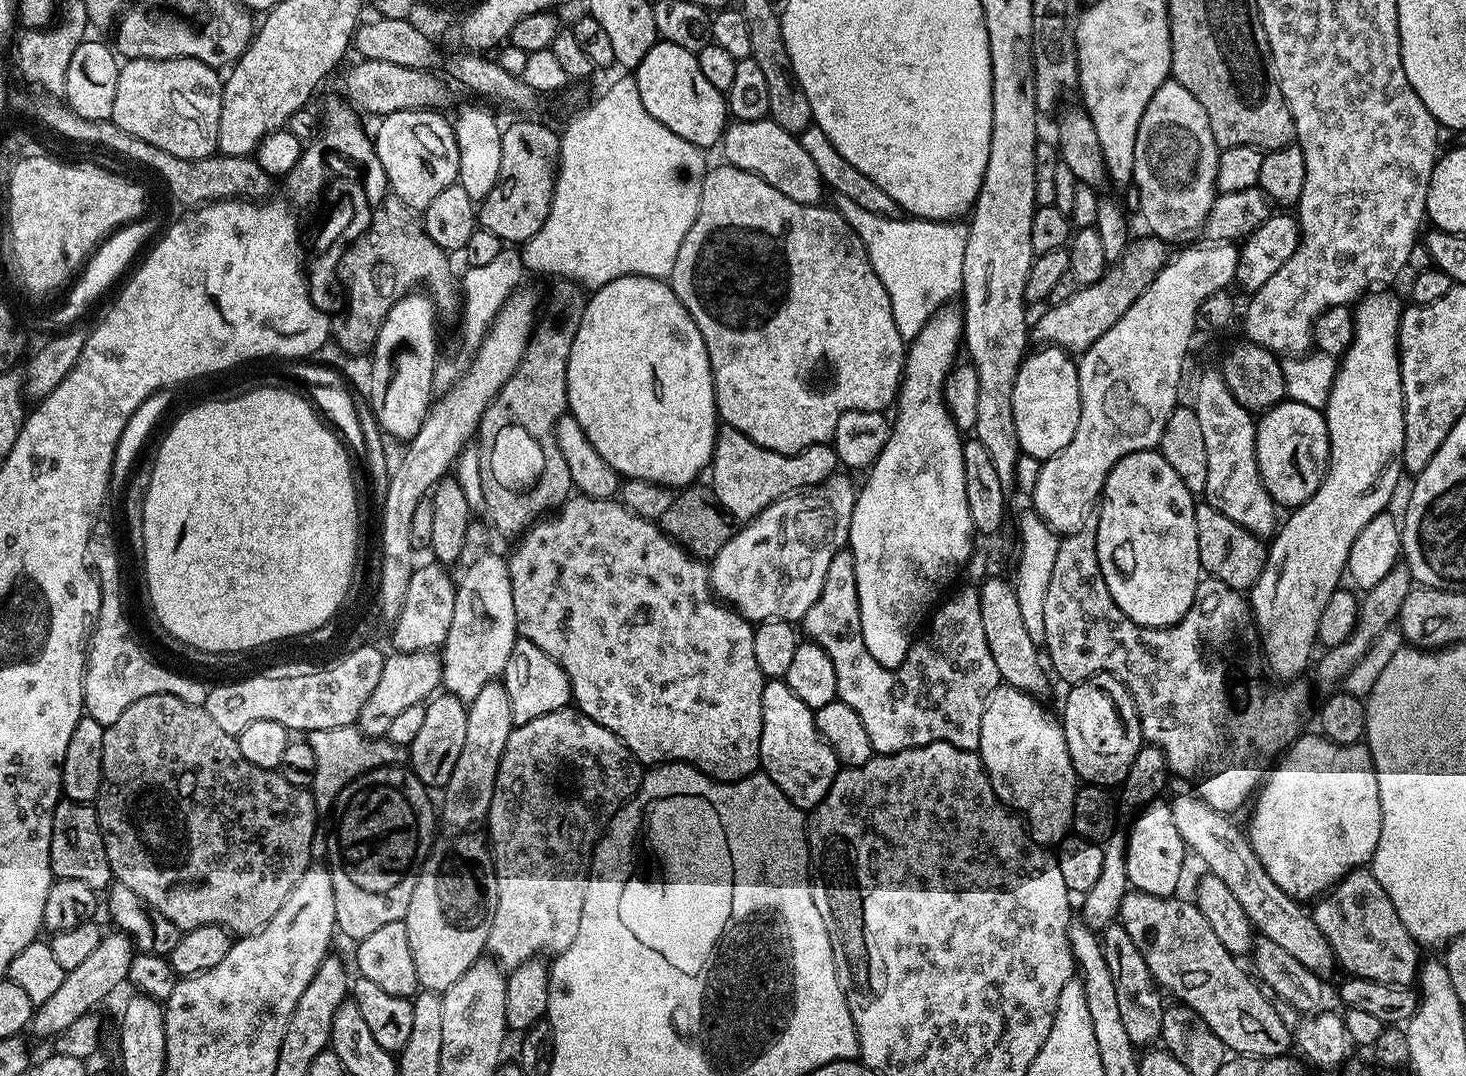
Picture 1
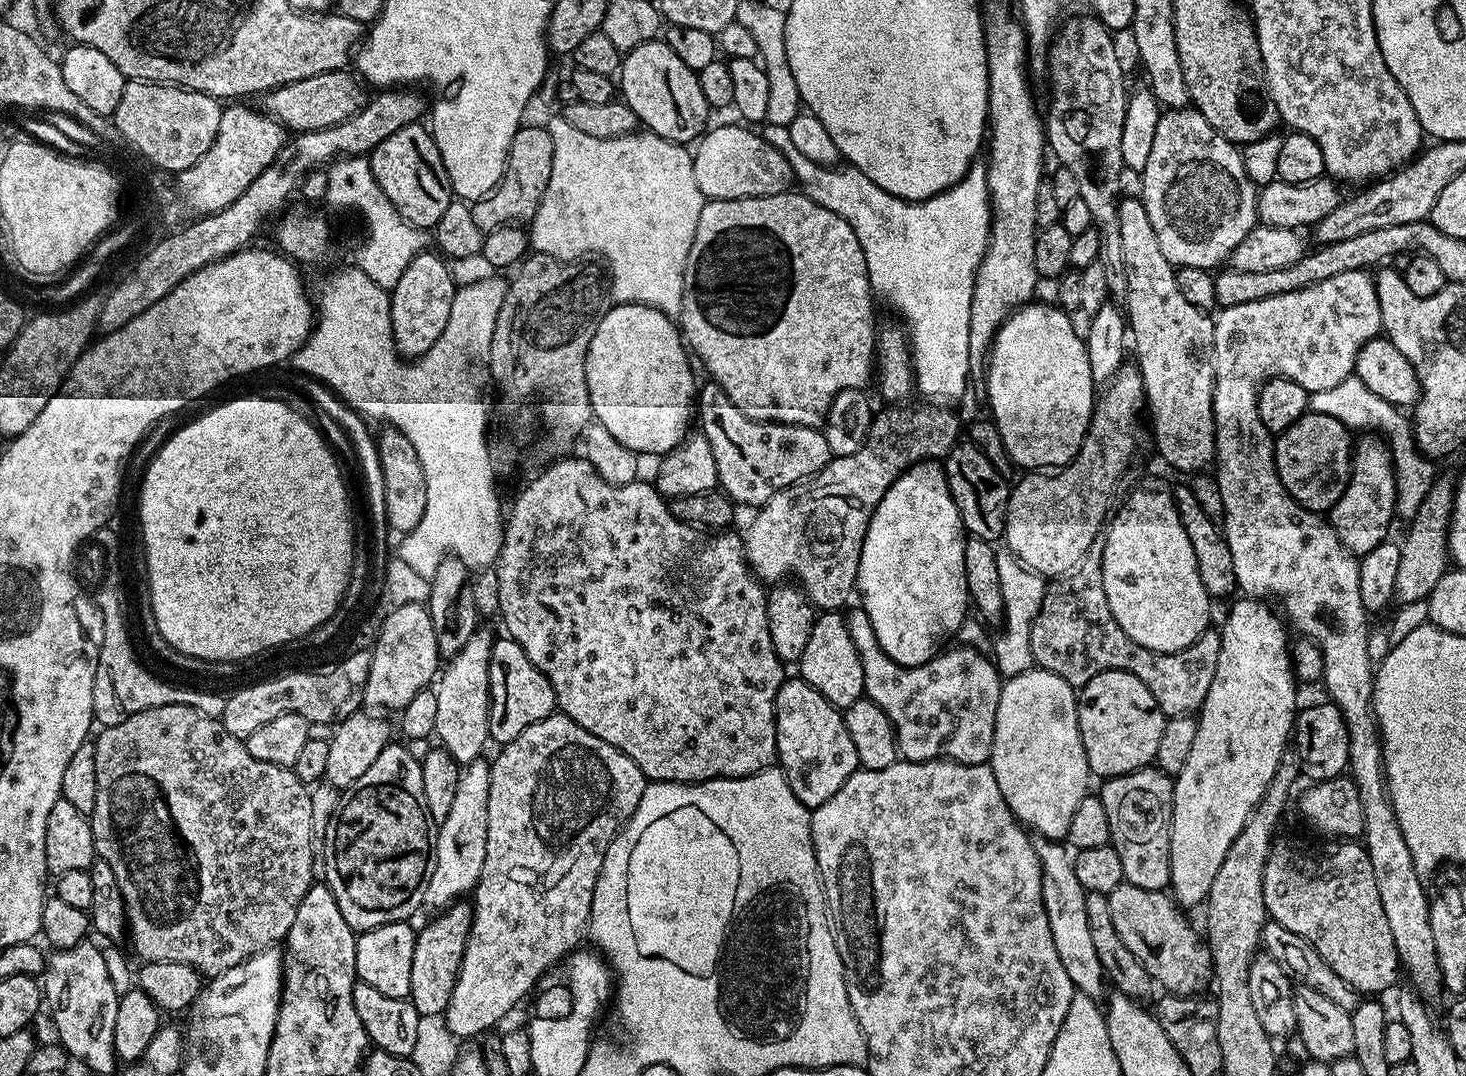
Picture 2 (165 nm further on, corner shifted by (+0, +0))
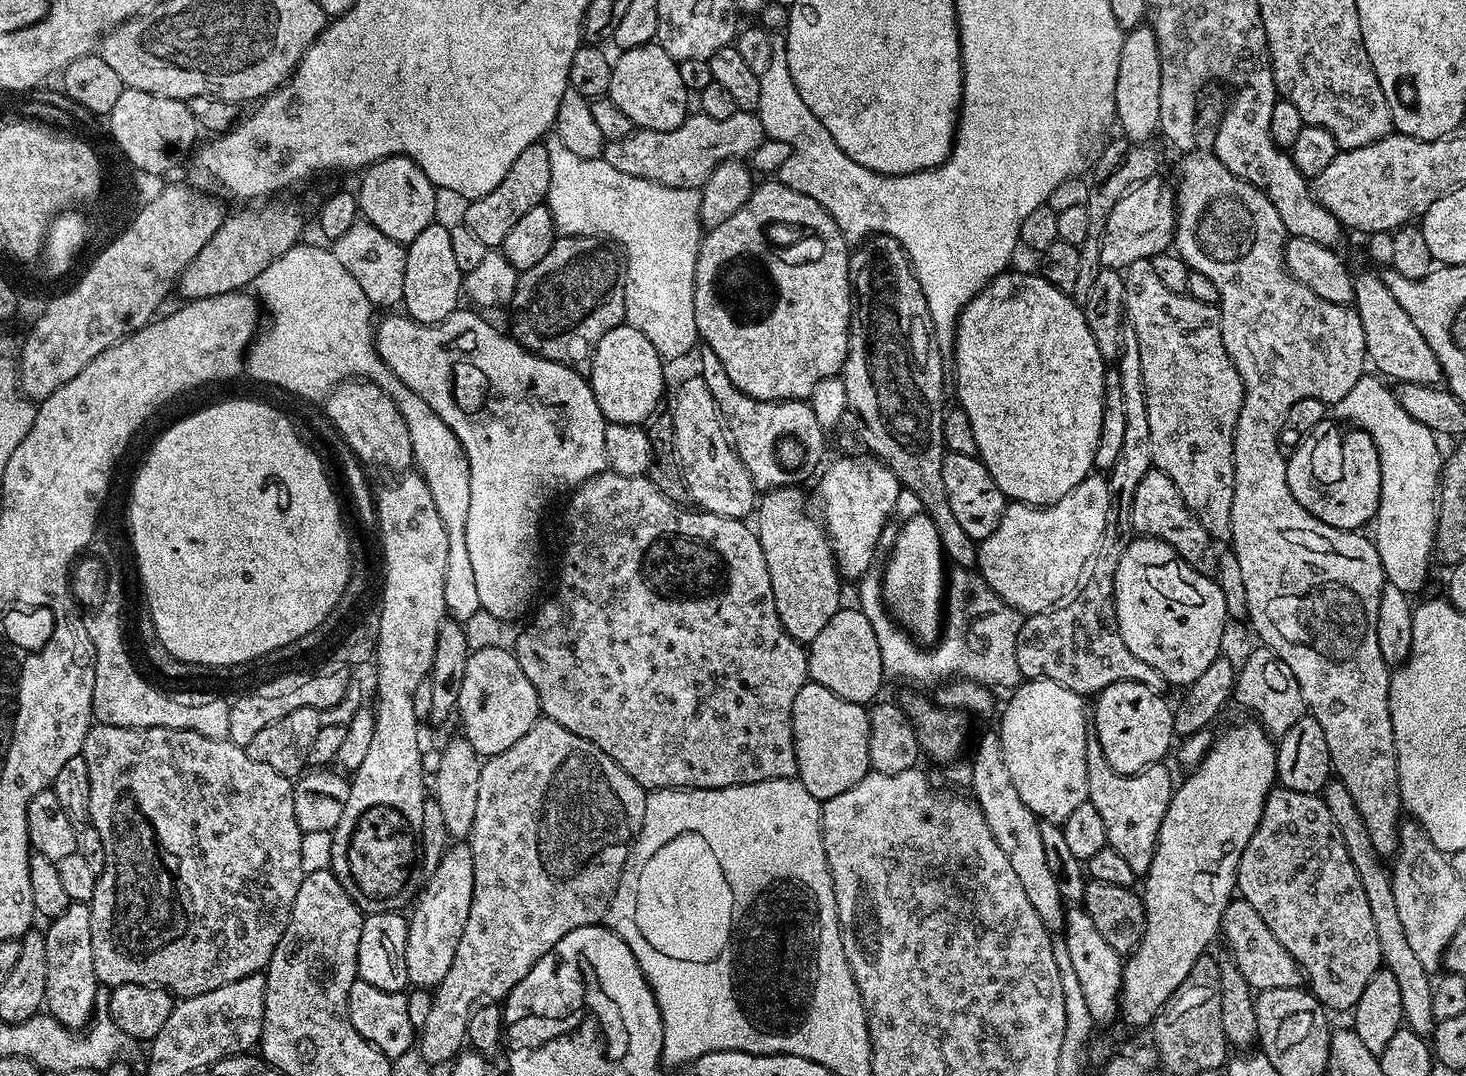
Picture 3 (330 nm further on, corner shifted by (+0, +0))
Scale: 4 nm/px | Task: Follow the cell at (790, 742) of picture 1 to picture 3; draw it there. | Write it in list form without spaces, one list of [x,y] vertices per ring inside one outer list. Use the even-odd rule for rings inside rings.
[[[806,683],[794,698],[792,733],[796,739],[796,776],[815,800],[834,798],[868,775],[870,718],[865,705],[846,702],[826,686]]]

